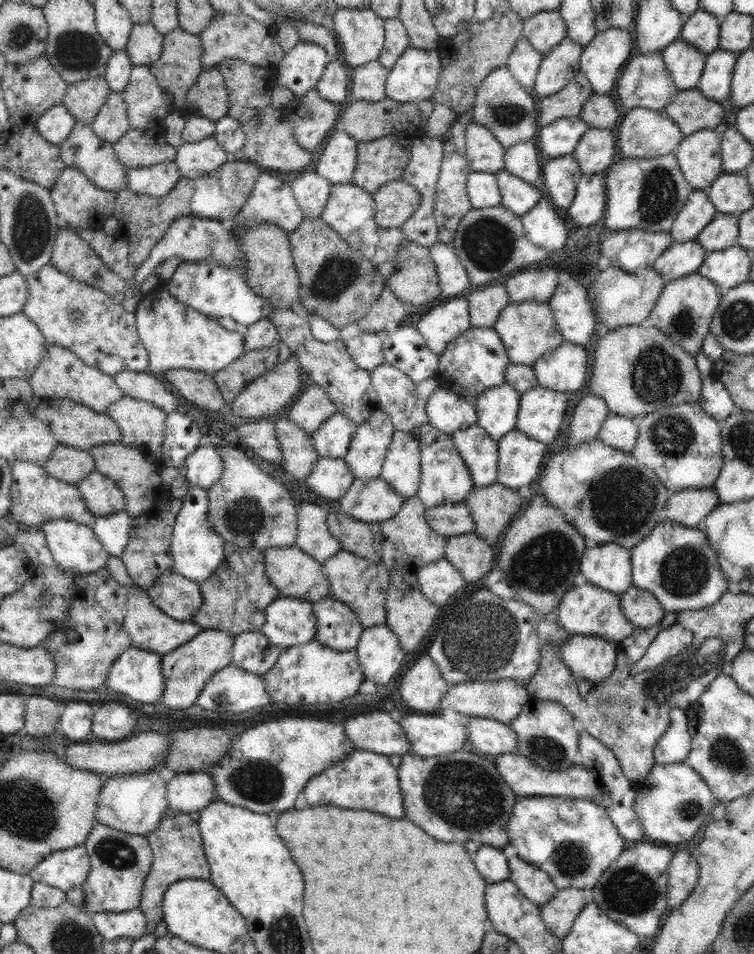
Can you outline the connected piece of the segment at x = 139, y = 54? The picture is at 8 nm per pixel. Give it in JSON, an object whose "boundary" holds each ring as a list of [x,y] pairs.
{"boundary":[[[133,23],[127,47],[129,59],[133,65],[149,65],[160,58],[163,47],[163,35],[152,23]]]}

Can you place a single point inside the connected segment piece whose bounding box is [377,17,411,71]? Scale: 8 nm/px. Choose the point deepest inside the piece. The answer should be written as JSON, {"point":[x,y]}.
{"point":[396,42]}

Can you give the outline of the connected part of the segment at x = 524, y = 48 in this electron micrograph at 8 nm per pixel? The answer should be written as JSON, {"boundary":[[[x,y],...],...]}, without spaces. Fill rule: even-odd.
{"boundary":[[[521,36],[516,43],[512,53],[508,57],[506,66],[512,72],[512,76],[518,81],[518,84],[525,88],[525,92],[538,104],[541,99],[535,92],[534,85],[540,68],[543,55],[536,52],[536,49],[530,44],[530,41]]]}

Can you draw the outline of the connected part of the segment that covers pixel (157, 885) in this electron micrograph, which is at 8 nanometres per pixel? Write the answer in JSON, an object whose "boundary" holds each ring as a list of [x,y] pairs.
{"boundary":[[[168,809],[158,828],[154,832],[148,833],[144,837],[149,841],[153,863],[146,880],[144,880],[142,898],[138,908],[141,909],[141,912],[144,912],[148,920],[146,932],[153,932],[158,923],[163,921],[162,900],[164,900],[164,892],[168,890],[168,886],[184,879],[209,880],[210,867],[208,867],[208,861],[206,861],[205,851],[203,850],[198,820],[195,819],[194,815]]]}

